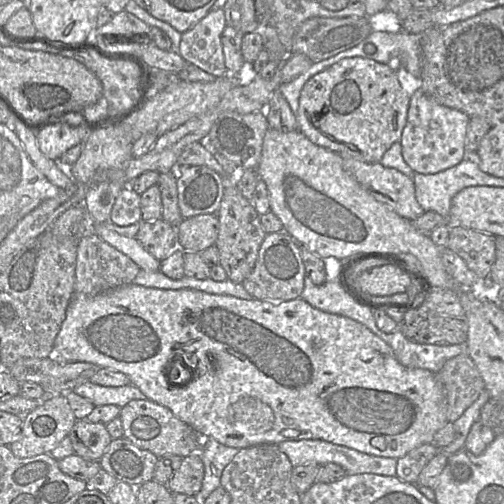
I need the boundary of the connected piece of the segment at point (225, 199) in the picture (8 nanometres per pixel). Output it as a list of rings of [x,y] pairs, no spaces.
[[[225,187],[220,207],[217,211],[219,232],[215,246],[219,251],[219,263],[225,270],[229,280],[237,284],[249,276],[253,270],[259,248],[267,235],[264,231],[260,216],[252,205],[236,187]]]

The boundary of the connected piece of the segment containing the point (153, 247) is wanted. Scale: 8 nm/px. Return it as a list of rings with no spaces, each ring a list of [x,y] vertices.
[[[162,218],[145,221],[135,238],[147,252],[162,261],[175,248],[178,248],[175,227]]]

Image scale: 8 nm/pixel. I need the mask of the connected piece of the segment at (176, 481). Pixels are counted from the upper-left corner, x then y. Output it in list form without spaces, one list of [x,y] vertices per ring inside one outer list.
[[[193,453],[182,458],[180,466],[166,485],[173,494],[195,496],[201,489],[203,476],[202,459],[199,453]]]

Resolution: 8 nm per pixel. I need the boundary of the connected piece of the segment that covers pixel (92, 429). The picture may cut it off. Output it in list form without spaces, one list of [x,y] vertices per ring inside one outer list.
[[[87,419],[76,420],[69,438],[74,454],[91,461],[99,461],[112,440],[106,424],[89,422]]]

